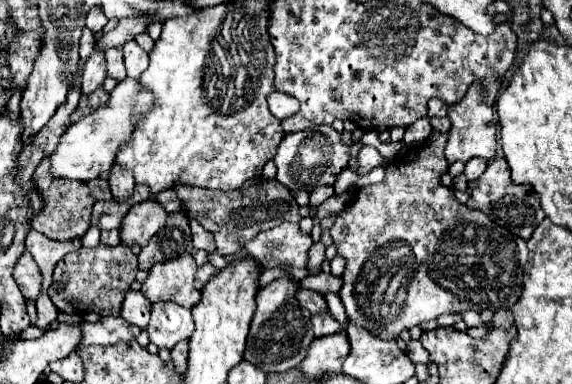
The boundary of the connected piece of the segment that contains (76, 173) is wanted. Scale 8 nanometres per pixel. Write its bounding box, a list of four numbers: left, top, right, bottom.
[48,78,152,182]

